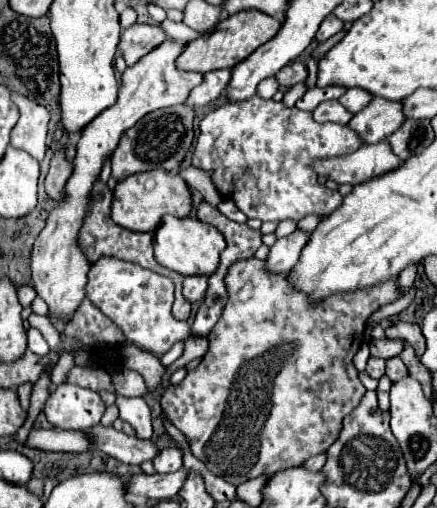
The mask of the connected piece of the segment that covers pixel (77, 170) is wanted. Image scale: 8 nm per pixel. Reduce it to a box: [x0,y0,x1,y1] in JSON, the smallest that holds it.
[32,39,202,323]

